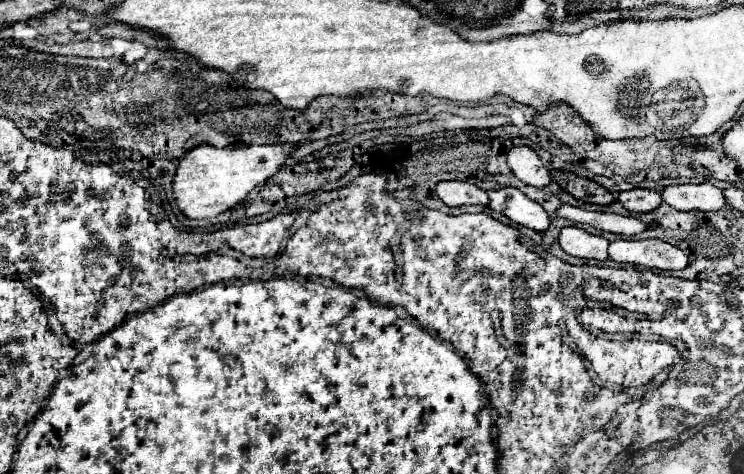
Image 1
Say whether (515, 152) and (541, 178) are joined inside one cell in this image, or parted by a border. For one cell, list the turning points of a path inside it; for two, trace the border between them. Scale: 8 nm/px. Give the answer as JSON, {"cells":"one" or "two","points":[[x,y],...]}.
{"cells":"one","points":[[536,178]]}

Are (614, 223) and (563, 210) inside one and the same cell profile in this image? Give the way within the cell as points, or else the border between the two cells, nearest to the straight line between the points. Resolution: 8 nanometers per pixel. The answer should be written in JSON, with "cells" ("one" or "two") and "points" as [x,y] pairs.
{"cells":"one","points":[[589,217]]}

